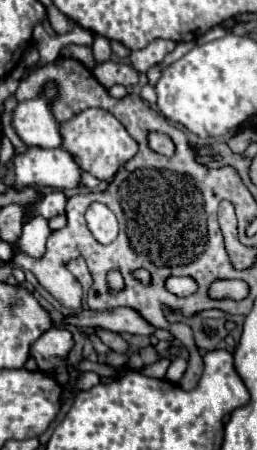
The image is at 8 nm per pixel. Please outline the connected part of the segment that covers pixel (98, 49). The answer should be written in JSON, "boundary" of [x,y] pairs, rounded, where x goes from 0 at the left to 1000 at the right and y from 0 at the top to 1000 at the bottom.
{"boundary":[[[370,78],[370,96],[362,96],[354,113],[362,113],[370,140],[409,140],[409,136],[424,136],[424,127],[432,127],[424,87],[409,87],[409,82],[393,82],[393,78]]]}

